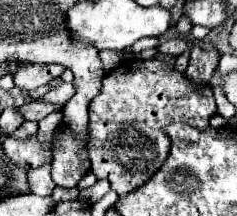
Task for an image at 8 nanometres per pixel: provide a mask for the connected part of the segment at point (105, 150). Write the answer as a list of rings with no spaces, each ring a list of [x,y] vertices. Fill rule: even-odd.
[[[127,59],[123,61],[117,69],[107,73],[103,77],[103,87],[99,95],[89,103],[89,159],[91,159],[91,173],[99,179],[109,179],[111,189],[119,195],[125,197],[133,189],[141,187],[147,183],[153,173],[165,163],[171,141],[165,133],[165,127],[175,121],[185,121],[191,127],[205,129],[209,127],[211,115],[217,111],[215,97],[211,91],[211,85],[201,83],[195,85],[189,81],[185,75],[173,71],[159,59]]]

